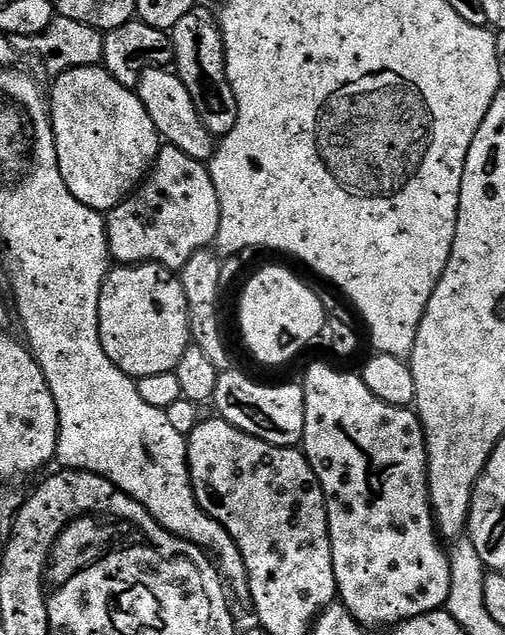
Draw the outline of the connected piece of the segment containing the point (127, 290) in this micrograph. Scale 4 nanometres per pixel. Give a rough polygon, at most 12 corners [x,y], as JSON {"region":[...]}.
{"region":[[112,267],[105,354],[126,376],[174,372],[192,343],[182,279]]}

